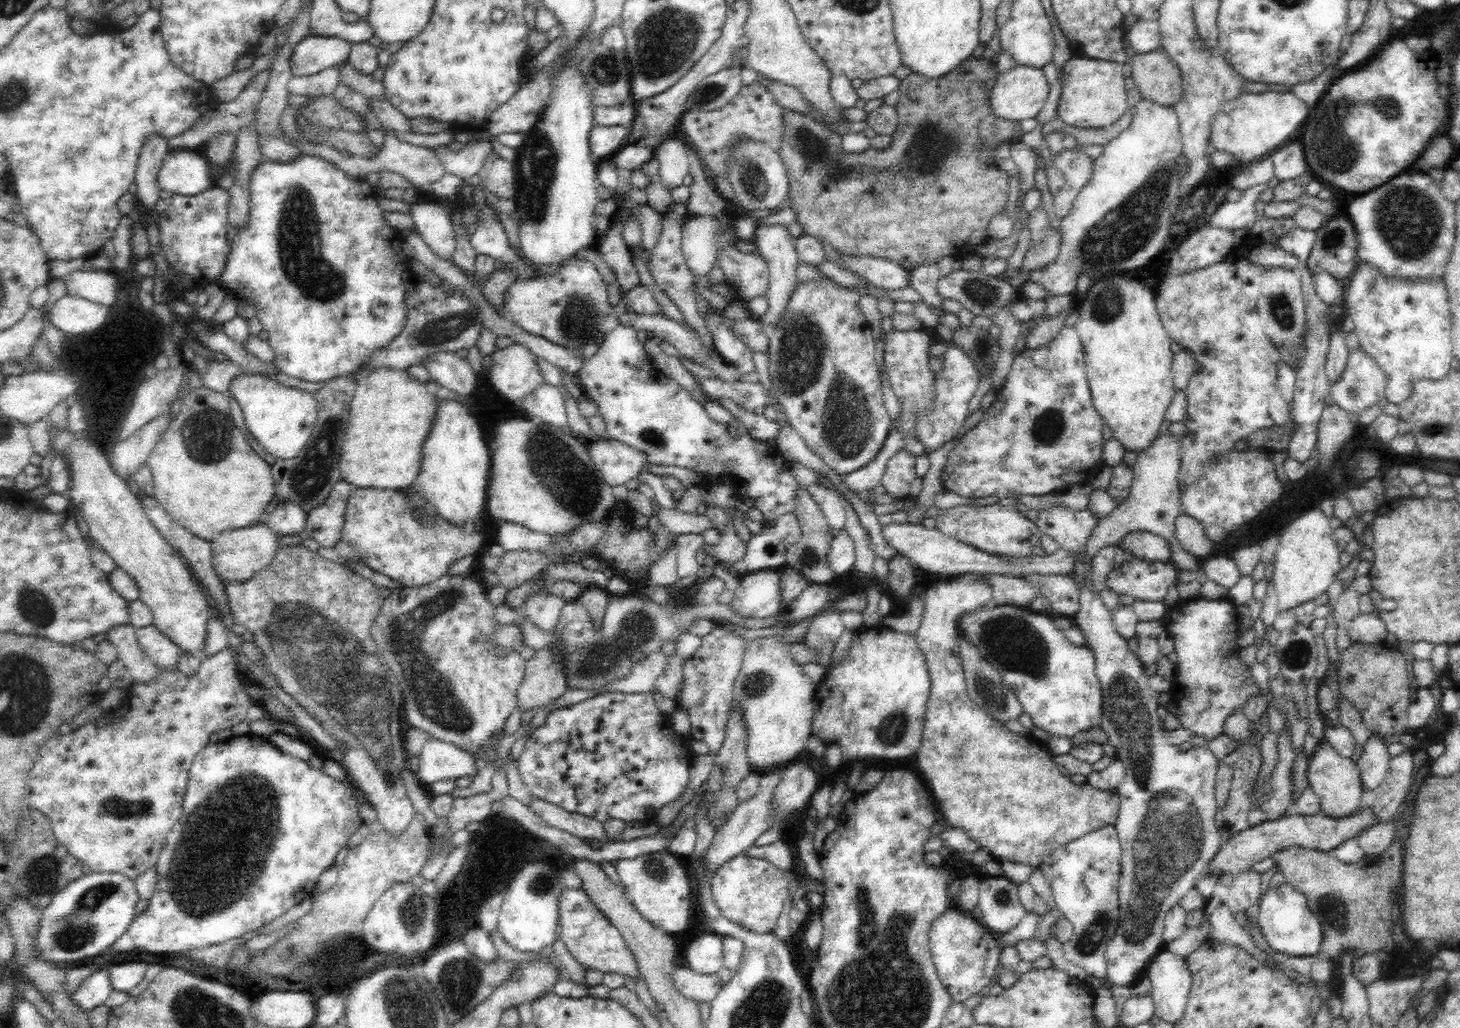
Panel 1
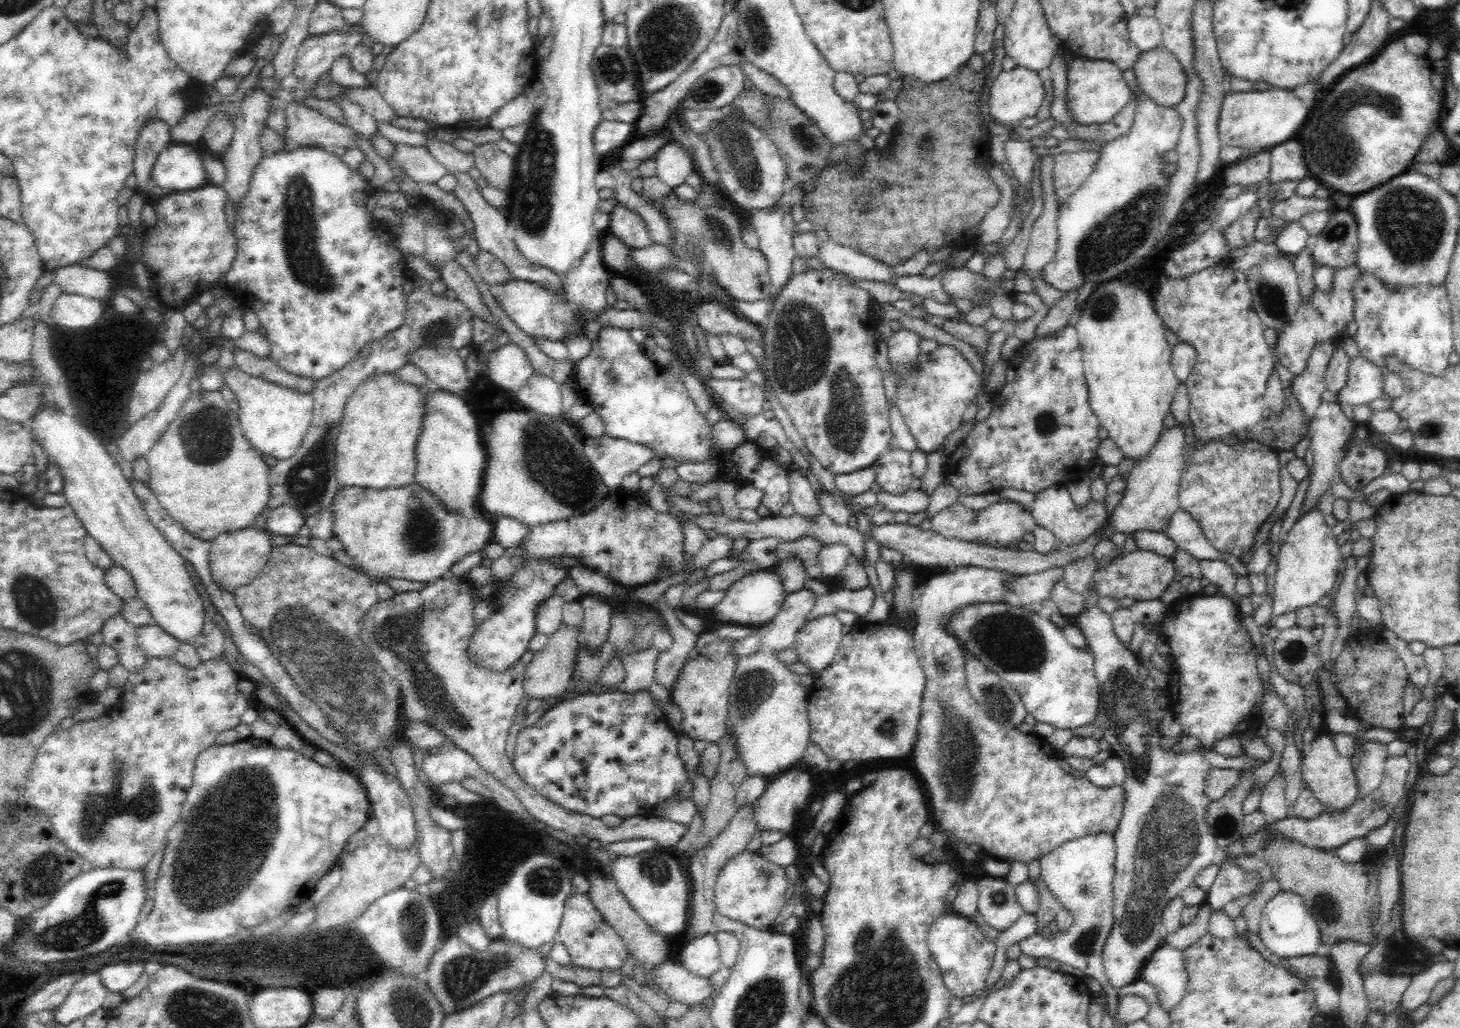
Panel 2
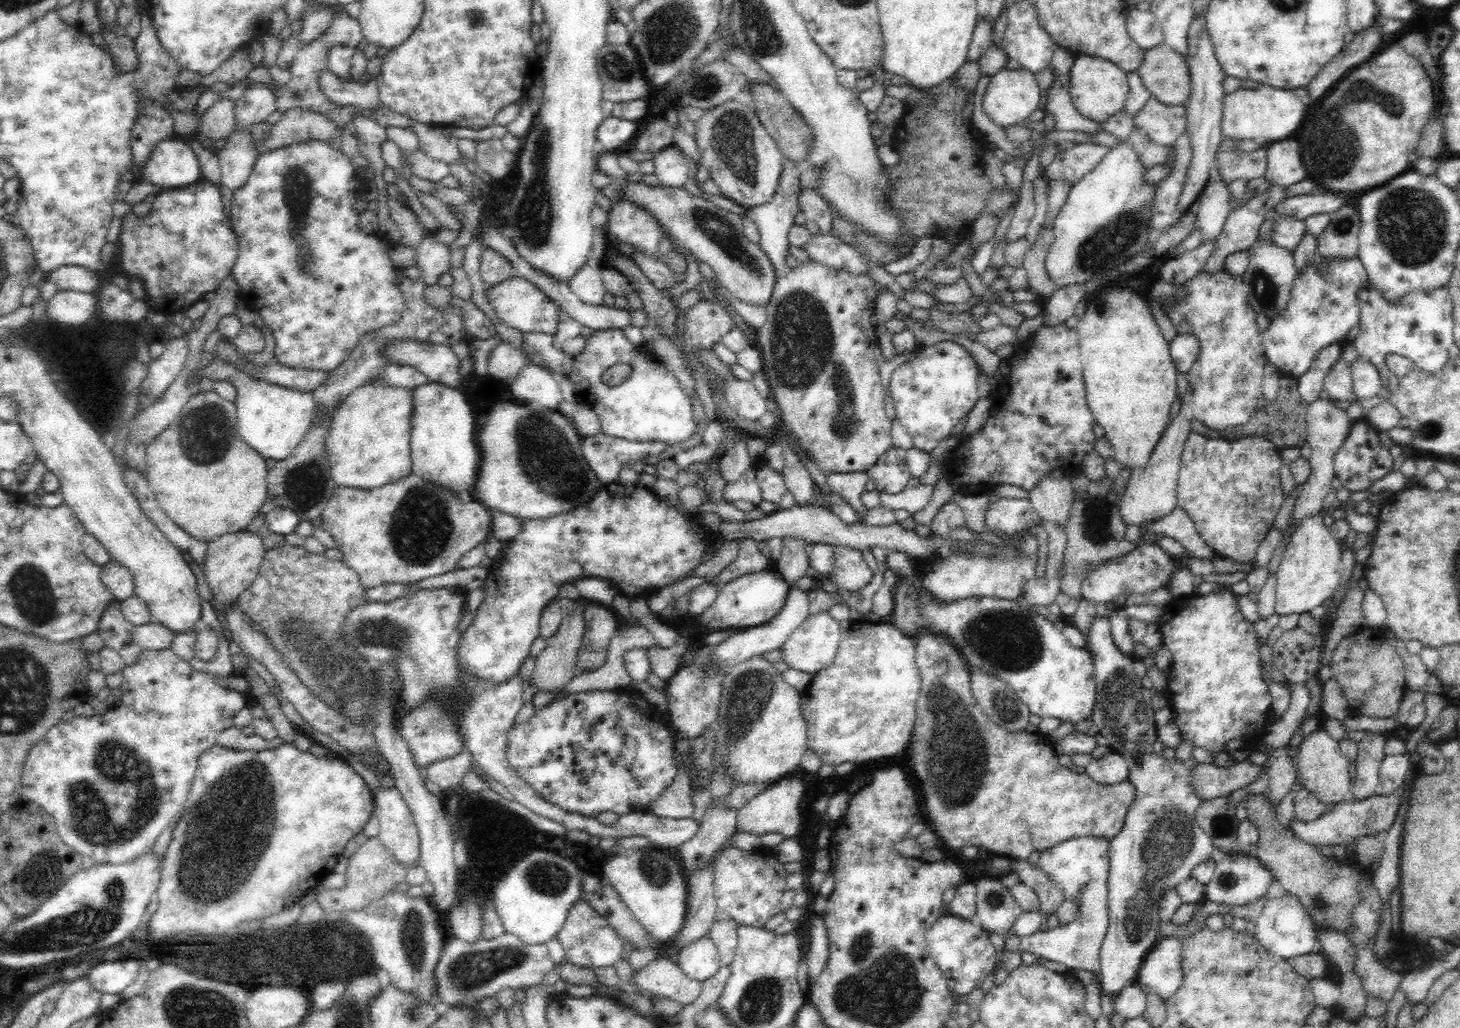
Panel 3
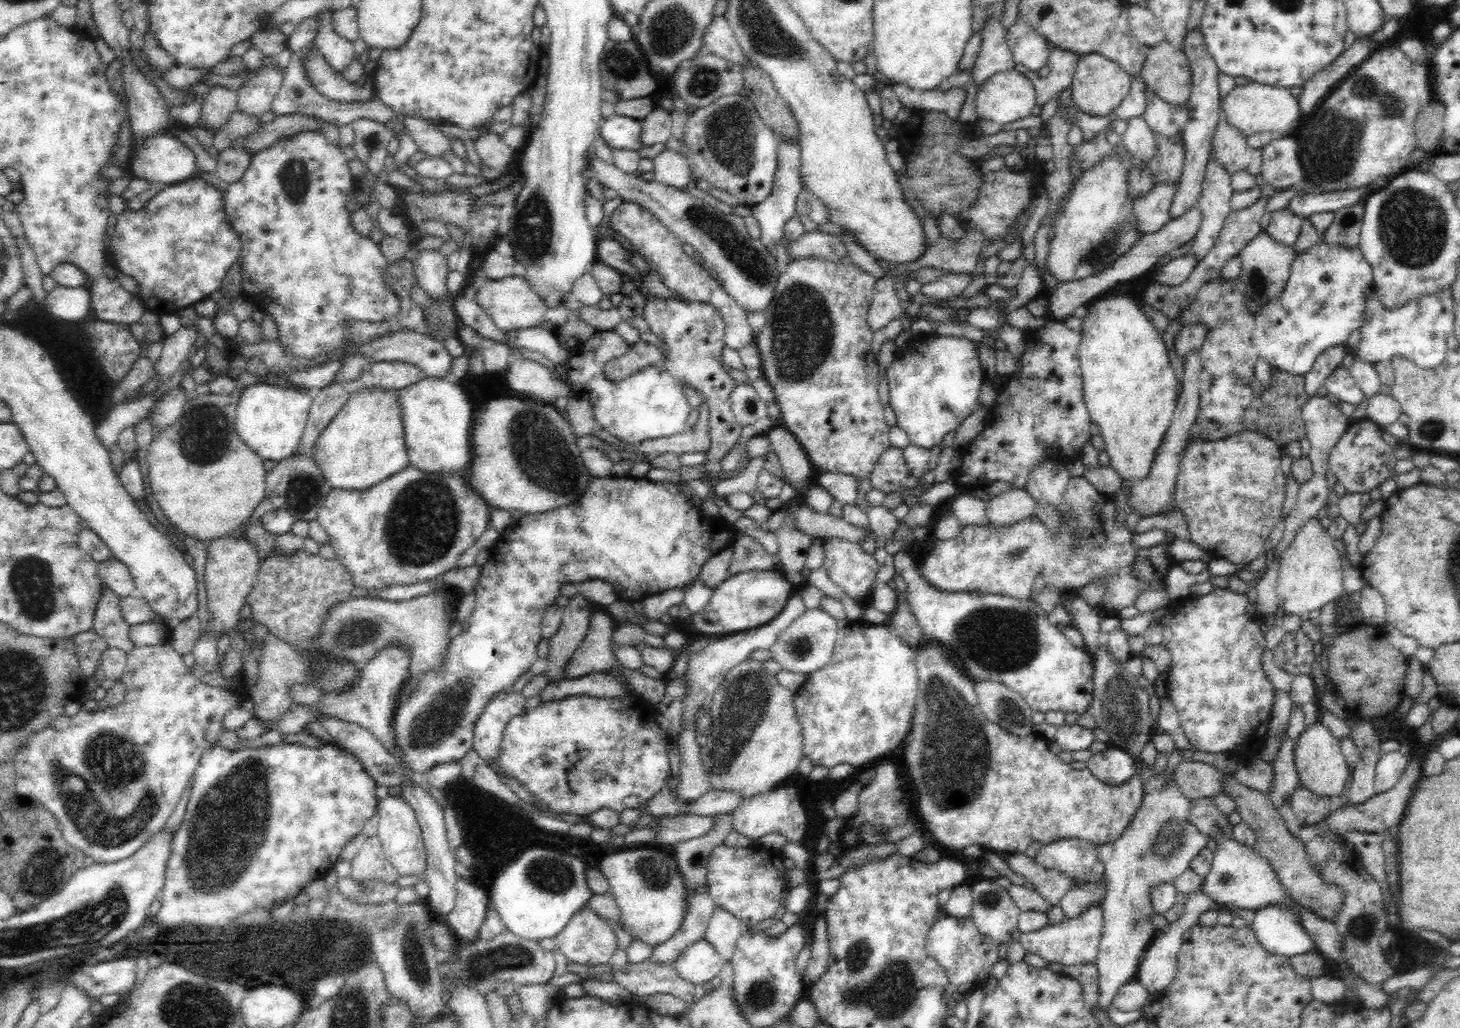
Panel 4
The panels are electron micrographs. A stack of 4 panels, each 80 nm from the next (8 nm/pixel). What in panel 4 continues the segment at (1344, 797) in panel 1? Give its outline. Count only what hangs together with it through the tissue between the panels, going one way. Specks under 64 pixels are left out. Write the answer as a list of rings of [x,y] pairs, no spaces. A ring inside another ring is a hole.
[[[1320,720],[1313,725],[1305,726],[1294,746],[1295,768],[1299,782],[1304,788],[1320,796],[1340,796],[1349,775],[1349,765],[1341,751],[1341,739],[1337,739],[1323,726]]]

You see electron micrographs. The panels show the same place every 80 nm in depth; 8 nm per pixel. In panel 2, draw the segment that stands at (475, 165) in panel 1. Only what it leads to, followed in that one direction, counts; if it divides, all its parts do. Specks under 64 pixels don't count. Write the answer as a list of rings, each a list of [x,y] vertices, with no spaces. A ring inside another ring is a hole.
[[[424,130],[429,140],[424,145],[430,155],[440,164],[447,168],[448,173],[468,173],[475,166],[474,154],[466,154],[454,148],[452,143],[444,143],[436,139],[436,131]]]

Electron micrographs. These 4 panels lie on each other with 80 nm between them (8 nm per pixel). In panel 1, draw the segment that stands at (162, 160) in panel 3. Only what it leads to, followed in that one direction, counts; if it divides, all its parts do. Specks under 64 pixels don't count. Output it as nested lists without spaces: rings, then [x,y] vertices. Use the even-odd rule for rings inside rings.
[[[174,149],[164,158],[157,182],[160,191],[195,196],[215,186],[215,175],[206,158],[192,150]]]

